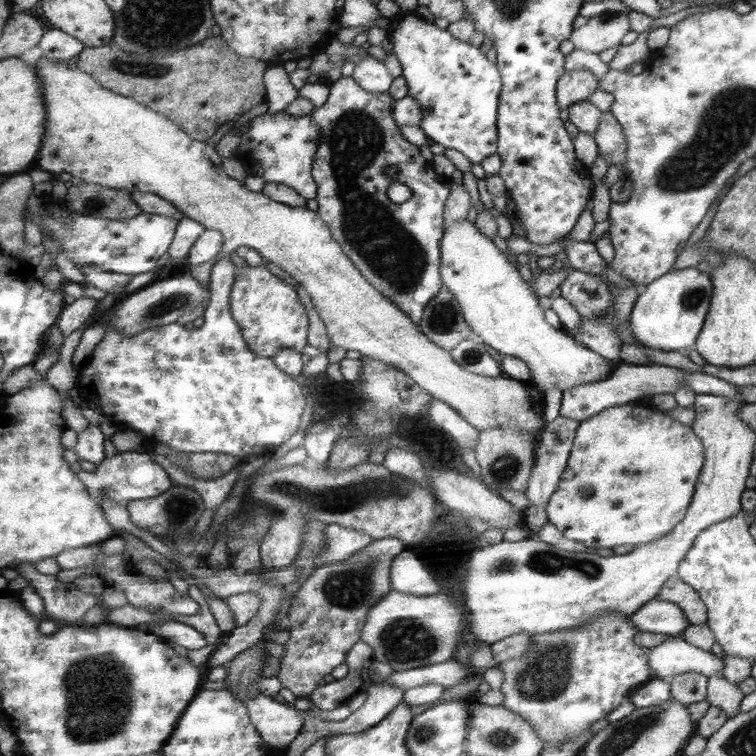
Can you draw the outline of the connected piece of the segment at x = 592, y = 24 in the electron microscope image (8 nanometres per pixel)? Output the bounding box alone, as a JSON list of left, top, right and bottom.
[569,13,631,52]

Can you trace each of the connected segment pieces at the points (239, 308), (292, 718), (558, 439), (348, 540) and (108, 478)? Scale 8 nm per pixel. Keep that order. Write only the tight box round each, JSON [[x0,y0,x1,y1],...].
[[229,264,308,358],[245,693,303,748],[522,416,579,538],[315,524,375,567],[78,452,174,506]]

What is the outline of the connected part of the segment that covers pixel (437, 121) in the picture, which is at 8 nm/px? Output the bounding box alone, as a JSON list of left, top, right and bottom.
[387,11,503,164]

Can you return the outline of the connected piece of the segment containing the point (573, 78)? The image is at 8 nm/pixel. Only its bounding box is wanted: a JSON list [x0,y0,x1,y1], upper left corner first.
[557,70,600,110]

